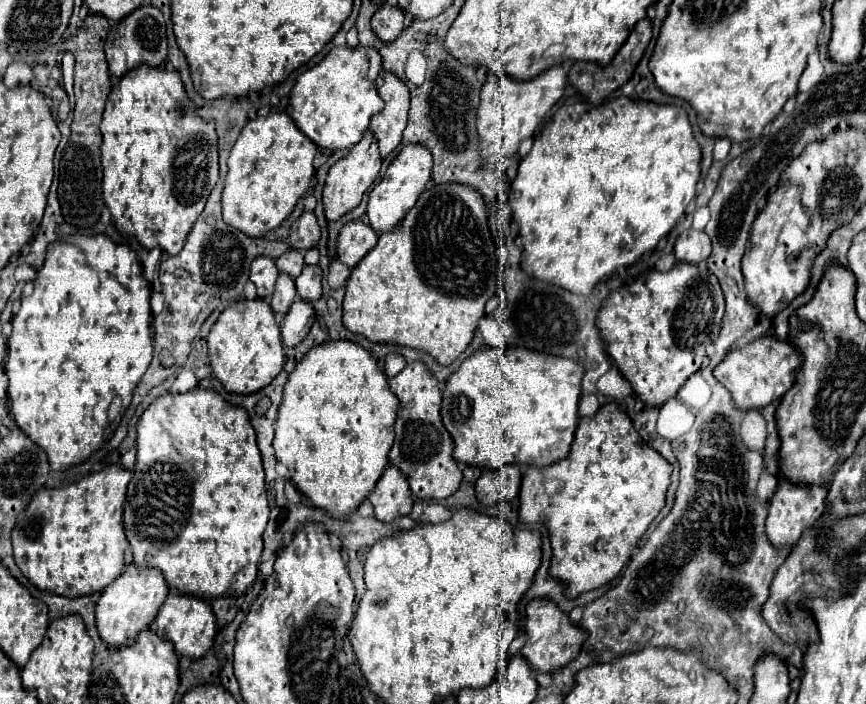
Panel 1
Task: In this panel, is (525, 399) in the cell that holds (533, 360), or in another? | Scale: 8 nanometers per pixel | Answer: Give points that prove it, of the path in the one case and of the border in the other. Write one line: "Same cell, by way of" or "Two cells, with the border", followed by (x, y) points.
Same cell, by way of (520, 379), (524, 398)

